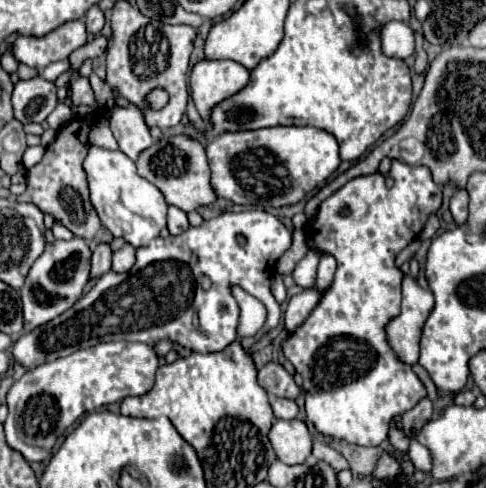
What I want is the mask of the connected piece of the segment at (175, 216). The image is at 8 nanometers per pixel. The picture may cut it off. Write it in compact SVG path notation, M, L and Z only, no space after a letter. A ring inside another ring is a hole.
M170 206L168 208L168 230L170 230L170 234L180 234L180 232L184 232L184 228L188 228L186 212L182 212L176 206Z

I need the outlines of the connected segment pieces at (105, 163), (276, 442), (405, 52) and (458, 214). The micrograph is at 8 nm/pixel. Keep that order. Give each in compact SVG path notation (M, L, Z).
M90 146L84 158L84 172L90 184L90 200L102 220L102 224L114 234L122 236L134 248L148 244L166 226L166 200L162 192L138 176L136 164L120 150L106 150Z
M276 420L268 434L276 456L284 464L302 464L312 452L312 436L304 420Z
M392 20L380 30L382 52L392 58L408 58L414 54L414 30L406 22Z
M466 188L456 190L456 194L450 200L450 210L452 210L452 216L458 224L466 222L466 218L468 218L468 192L466 192Z

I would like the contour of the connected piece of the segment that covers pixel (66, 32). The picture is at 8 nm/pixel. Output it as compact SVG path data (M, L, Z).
M82 20L64 22L56 30L44 36L18 36L14 42L14 56L36 70L44 70L48 64L66 60L70 52L88 42L88 32Z

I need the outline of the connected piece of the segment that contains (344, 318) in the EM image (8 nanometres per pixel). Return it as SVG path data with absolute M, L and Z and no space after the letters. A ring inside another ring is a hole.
M392 160L390 172L386 176L382 172L374 172L350 180L346 186L326 198L320 204L316 218L306 224L310 248L332 254L338 262L338 270L312 314L282 340L282 352L304 380L306 416L320 434L360 446L382 444L388 438L392 418L404 414L422 398L426 398L426 388L414 374L412 366L398 360L396 352L390 348L386 338L386 324L392 320L392 316L400 314L400 284L404 272L394 262L396 254L422 232L428 216L434 214L440 206L442 190L432 180L432 174L426 166L408 166L400 160ZM386 178L394 180L392 188L386 188ZM342 206L348 206L352 214L342 218L338 214Z

